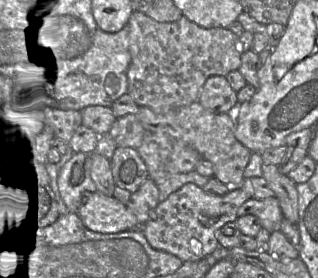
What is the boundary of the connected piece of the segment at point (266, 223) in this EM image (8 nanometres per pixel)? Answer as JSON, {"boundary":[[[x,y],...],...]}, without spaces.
{"boundary":[[[270,197],[263,200],[250,198],[245,201],[237,211],[238,217],[253,215],[261,224],[261,227],[269,233],[279,231],[284,215],[277,198]]]}

